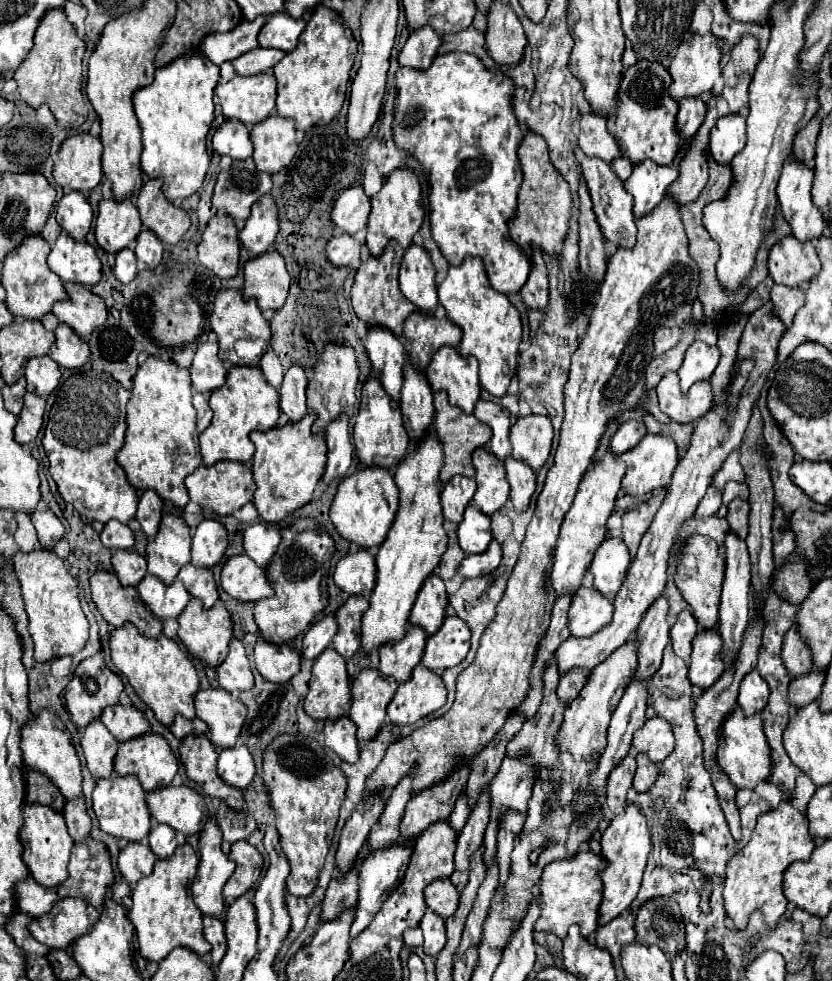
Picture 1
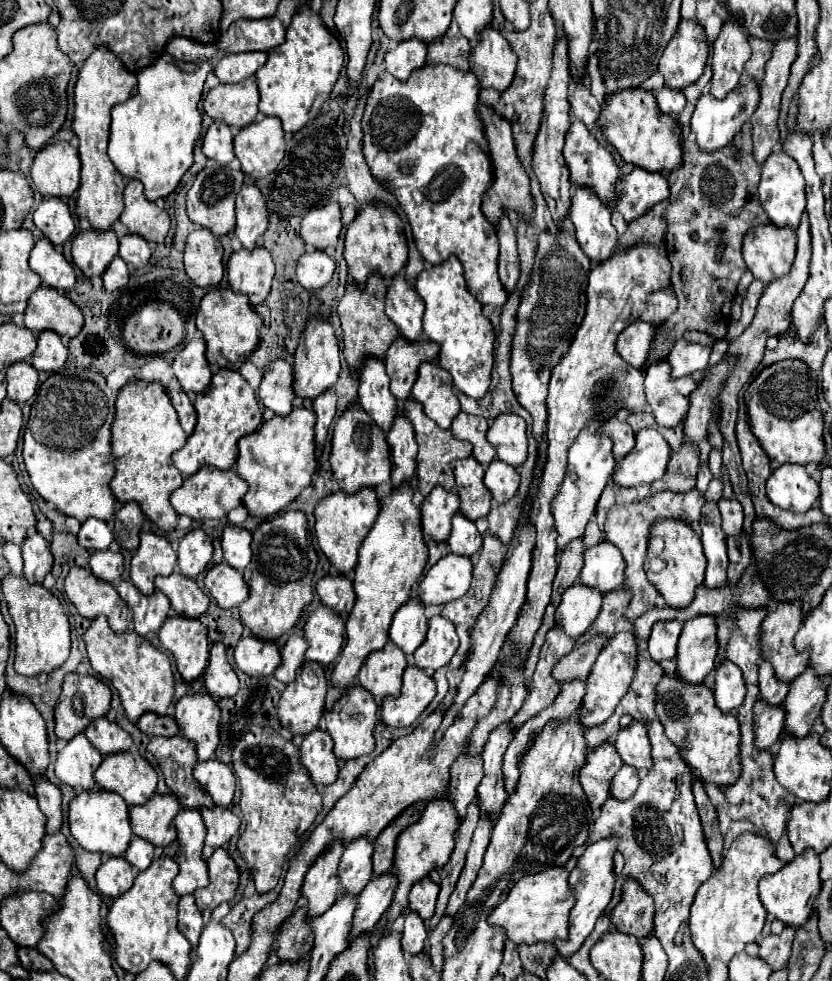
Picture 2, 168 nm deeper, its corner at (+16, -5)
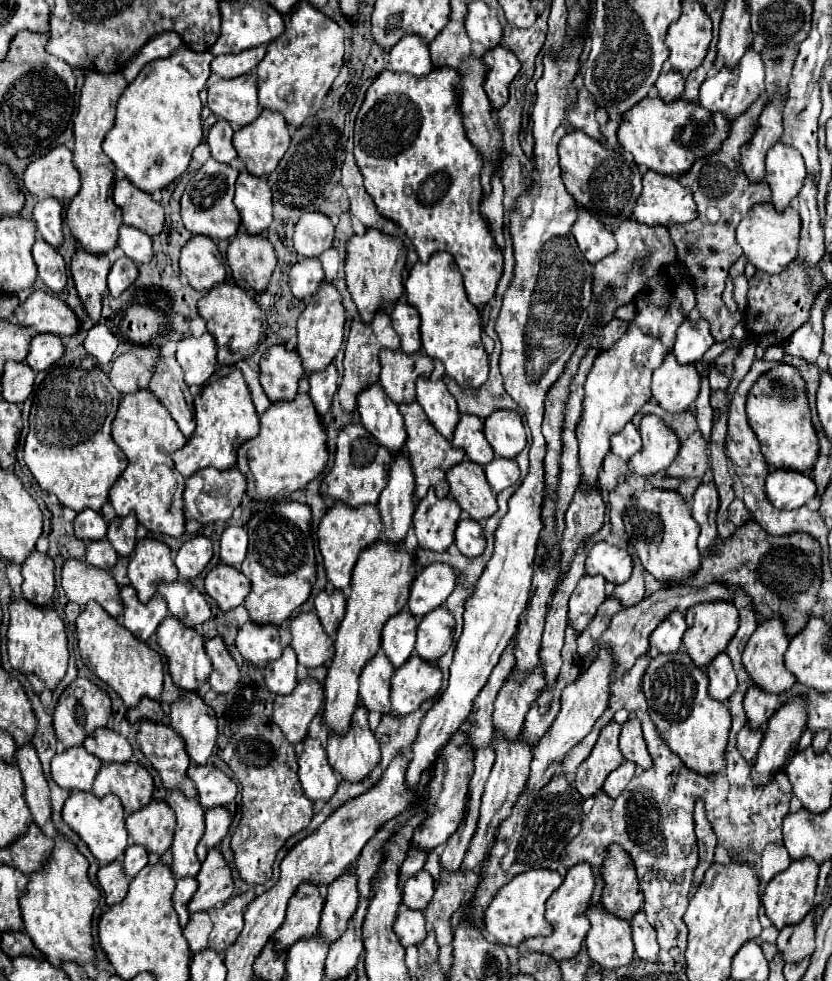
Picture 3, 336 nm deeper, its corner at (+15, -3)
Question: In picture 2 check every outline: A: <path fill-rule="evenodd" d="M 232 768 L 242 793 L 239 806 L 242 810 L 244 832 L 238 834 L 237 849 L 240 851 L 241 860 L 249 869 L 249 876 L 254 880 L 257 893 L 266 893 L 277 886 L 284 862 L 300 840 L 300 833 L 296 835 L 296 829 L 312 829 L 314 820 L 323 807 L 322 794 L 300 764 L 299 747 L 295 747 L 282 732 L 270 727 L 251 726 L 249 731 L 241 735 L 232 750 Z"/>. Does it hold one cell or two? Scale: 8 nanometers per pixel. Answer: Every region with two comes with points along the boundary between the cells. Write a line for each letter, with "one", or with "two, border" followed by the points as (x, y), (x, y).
A: one

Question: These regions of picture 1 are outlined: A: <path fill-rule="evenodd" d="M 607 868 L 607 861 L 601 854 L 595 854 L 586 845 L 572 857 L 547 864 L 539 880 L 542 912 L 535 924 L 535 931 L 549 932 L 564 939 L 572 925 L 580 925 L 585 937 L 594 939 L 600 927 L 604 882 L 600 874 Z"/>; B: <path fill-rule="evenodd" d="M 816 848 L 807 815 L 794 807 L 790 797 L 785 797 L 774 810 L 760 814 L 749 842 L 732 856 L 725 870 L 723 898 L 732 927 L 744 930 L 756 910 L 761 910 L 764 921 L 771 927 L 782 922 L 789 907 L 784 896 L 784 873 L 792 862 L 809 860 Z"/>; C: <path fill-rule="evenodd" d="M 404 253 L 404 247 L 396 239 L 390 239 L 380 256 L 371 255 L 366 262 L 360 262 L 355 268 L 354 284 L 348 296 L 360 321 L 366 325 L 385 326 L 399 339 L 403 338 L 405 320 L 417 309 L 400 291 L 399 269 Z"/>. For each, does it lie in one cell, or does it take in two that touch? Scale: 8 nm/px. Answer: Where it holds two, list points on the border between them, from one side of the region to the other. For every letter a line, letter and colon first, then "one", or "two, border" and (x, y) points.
A: one
B: one
C: one

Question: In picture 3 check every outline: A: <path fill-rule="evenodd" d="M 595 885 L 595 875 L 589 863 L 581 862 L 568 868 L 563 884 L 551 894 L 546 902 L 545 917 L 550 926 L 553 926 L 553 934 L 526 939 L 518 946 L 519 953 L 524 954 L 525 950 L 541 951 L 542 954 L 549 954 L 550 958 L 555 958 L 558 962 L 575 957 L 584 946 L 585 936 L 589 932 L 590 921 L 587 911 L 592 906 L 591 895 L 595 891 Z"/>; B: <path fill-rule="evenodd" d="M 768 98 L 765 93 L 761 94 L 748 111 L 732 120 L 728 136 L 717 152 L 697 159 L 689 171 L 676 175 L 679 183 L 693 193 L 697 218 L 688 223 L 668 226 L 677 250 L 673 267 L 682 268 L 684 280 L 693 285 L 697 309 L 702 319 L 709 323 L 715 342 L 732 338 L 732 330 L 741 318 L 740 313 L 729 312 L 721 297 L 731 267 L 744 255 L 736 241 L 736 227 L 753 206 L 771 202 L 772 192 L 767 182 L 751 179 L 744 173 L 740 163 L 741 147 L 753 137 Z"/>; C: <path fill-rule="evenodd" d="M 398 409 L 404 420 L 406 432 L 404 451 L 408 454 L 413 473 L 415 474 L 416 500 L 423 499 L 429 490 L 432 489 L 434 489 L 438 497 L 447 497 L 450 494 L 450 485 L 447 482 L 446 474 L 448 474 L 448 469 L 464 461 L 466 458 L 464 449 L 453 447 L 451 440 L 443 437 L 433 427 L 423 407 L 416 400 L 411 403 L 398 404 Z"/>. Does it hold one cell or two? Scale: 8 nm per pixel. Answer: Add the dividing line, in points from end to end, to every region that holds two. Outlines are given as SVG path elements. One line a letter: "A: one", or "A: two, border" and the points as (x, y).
A: one
B: one
C: one

